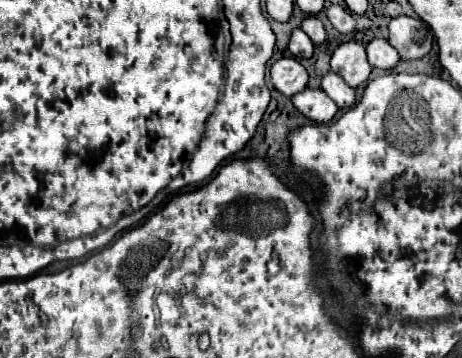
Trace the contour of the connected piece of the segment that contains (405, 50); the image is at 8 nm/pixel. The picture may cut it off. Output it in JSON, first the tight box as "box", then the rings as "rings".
{"box":[388,16,432,60],"rings":[[[398,16],[390,22],[388,42],[398,50],[402,60],[424,58],[432,50],[432,30],[420,18]]]}

